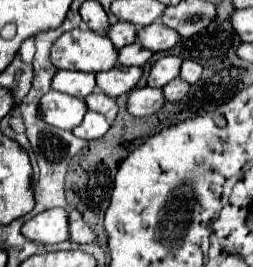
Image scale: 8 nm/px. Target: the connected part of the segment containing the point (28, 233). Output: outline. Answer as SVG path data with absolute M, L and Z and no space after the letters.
M51 208L47 212L41 212L23 224L21 234L41 244L59 244L69 238L67 212L63 208Z

